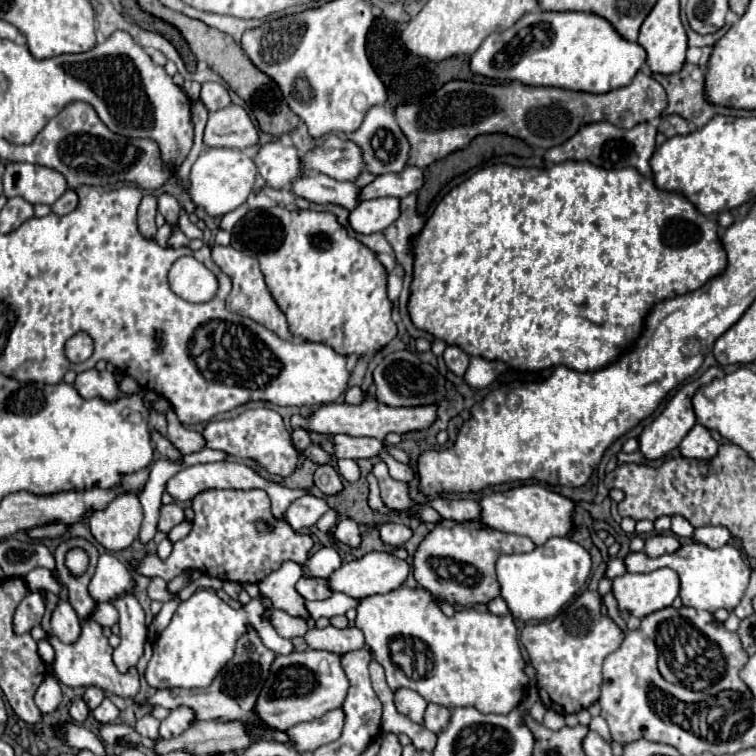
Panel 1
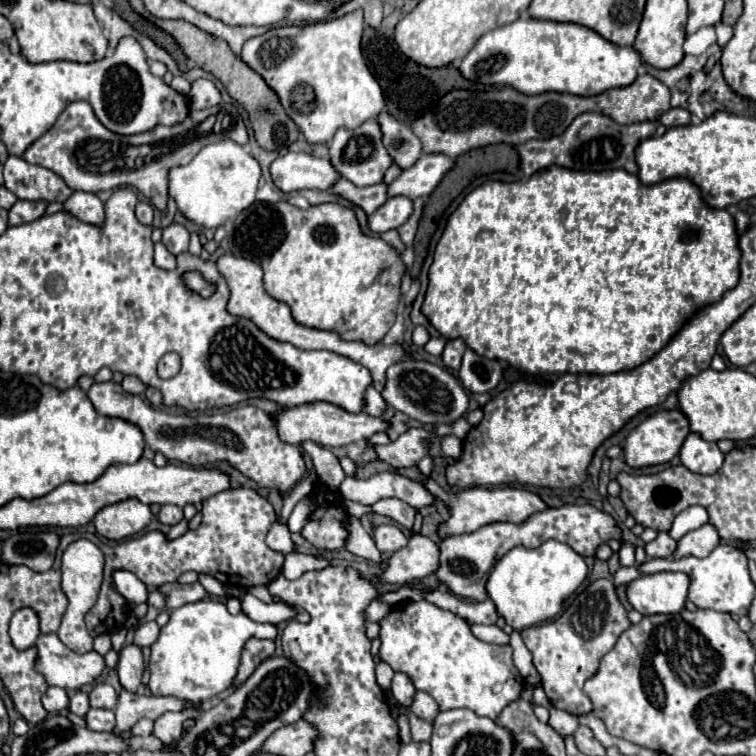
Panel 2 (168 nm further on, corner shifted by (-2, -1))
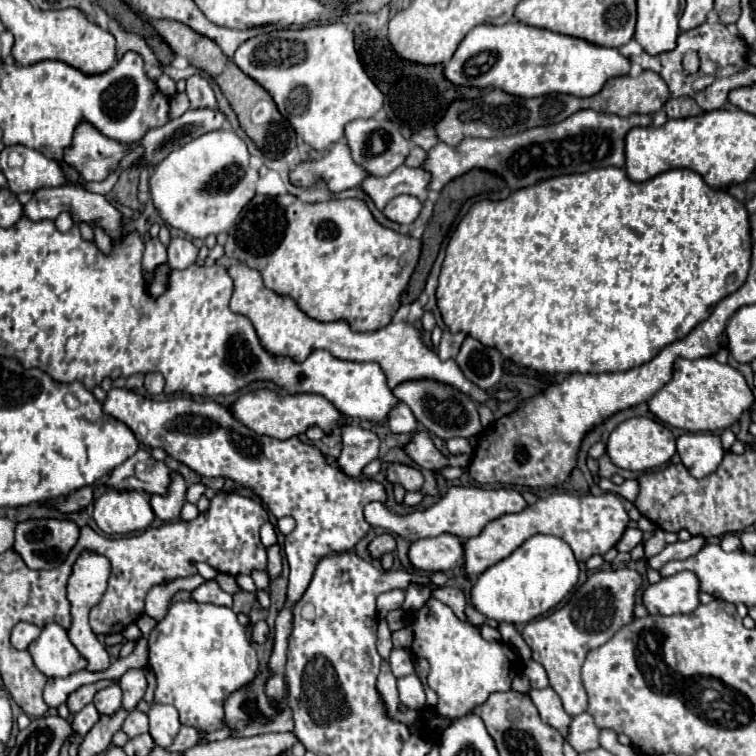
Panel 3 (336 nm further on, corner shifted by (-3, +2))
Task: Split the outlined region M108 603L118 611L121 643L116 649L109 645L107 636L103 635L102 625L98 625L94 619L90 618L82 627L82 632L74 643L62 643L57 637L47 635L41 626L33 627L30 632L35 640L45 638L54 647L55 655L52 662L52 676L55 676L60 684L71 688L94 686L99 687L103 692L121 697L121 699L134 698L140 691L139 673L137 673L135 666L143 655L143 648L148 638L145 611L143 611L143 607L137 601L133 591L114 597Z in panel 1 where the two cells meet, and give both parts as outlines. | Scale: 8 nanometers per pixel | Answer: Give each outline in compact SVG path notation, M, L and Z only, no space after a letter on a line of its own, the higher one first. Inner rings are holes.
M133 591L114 597L108 603L118 611L118 626L121 630L121 643L114 649L113 661L121 673L126 673L137 665L144 652L148 638L145 611Z
M88 618L87 623L82 627L80 636L74 643L62 643L57 637L47 635L41 626L33 627L31 635L35 640L47 639L54 647L54 660L52 662L52 676L58 679L60 684L71 688L87 688L89 686L99 687L106 693L112 693L121 699L136 697L139 693L139 673L135 666L129 668L126 673L121 673L113 661L114 648L109 645L106 635L102 633L102 625L94 619Z

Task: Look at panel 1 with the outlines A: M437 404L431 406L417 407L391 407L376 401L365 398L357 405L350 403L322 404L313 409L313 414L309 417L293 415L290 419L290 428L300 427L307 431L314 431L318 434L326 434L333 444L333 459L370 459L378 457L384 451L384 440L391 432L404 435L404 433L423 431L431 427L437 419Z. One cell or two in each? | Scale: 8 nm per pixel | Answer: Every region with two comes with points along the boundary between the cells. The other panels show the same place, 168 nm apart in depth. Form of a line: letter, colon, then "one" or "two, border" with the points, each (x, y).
A: two, border (330, 437), (333, 434), (344, 433), (353, 436), (373, 436), (383, 442)

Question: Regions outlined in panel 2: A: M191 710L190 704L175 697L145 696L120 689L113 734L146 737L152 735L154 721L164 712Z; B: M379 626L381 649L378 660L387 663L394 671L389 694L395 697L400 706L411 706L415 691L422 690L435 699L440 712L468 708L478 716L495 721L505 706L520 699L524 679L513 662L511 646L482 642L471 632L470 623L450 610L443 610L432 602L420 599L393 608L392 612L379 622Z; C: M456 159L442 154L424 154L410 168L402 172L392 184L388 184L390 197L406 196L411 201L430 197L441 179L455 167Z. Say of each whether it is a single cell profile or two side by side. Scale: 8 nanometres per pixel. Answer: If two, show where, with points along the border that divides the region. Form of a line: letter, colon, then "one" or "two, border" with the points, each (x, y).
A: two, border (153, 721), (149, 718), (141, 717), (130, 728), (129, 733)
B: two, border (394, 672), (402, 671), (416, 689)
C: one

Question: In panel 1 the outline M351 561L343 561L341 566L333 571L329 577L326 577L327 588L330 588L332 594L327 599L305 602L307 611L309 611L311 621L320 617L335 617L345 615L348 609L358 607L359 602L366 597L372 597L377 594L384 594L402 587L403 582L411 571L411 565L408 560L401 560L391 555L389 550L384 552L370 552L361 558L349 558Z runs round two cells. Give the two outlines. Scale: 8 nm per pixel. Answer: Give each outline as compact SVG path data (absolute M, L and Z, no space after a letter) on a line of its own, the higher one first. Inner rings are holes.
M389 550L384 552L370 552L361 558L349 558L351 561L343 561L341 566L326 577L327 588L332 593L343 593L352 599L360 601L366 597L384 594L402 587L403 582L411 571L408 560L401 560L391 555Z
M332 593L327 599L305 602L305 605L311 621L314 622L320 617L330 618L345 615L348 609L358 607L359 602L343 593Z

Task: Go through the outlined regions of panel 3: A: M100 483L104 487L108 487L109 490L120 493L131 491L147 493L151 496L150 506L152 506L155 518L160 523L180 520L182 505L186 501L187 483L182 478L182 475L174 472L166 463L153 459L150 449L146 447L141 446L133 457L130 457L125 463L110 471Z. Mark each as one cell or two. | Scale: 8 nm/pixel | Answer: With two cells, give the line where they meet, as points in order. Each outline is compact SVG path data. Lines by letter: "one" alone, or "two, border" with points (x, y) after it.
A: two, border (174, 472), (167, 493), (163, 496), (159, 494), (151, 496)

